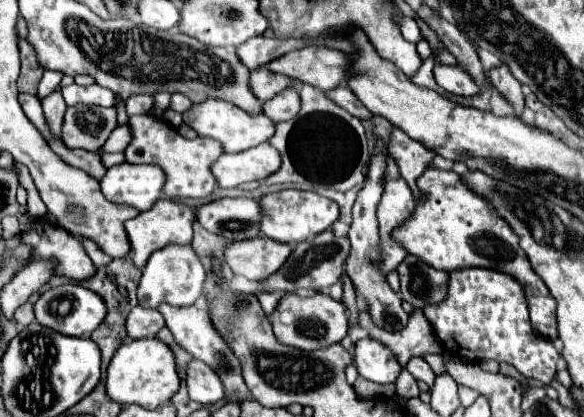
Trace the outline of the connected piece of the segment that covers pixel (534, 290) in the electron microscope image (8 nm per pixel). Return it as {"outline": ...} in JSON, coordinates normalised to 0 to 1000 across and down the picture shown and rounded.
{"outline":[[[733,403],[716,427],[716,451],[723,456],[723,475],[712,480],[702,523],[688,532],[685,547],[671,552],[671,571],[692,600],[699,600],[699,609],[716,614],[723,628],[760,652],[801,638],[829,638],[887,667],[901,691],[911,787],[928,811],[952,815],[952,719],[942,710],[928,667],[911,647],[901,609],[887,590],[887,566],[877,556],[877,547],[860,523],[853,523],[836,484],[825,484],[825,470],[815,470],[808,456],[801,456],[788,417],[777,408]]]}

